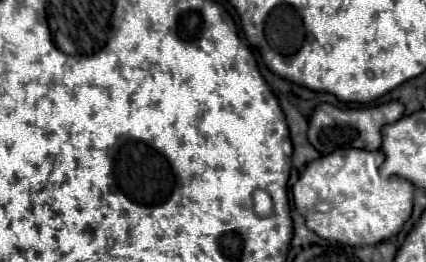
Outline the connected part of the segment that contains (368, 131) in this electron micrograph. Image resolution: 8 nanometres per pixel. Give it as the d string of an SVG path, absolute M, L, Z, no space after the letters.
M388 102L374 108L350 108L340 110L332 104L320 104L314 114L310 116L310 128L308 128L308 142L320 152L320 154L332 154L338 148L362 148L362 150L378 150L380 148L380 128L384 124L396 122L402 118L404 106L400 102Z

